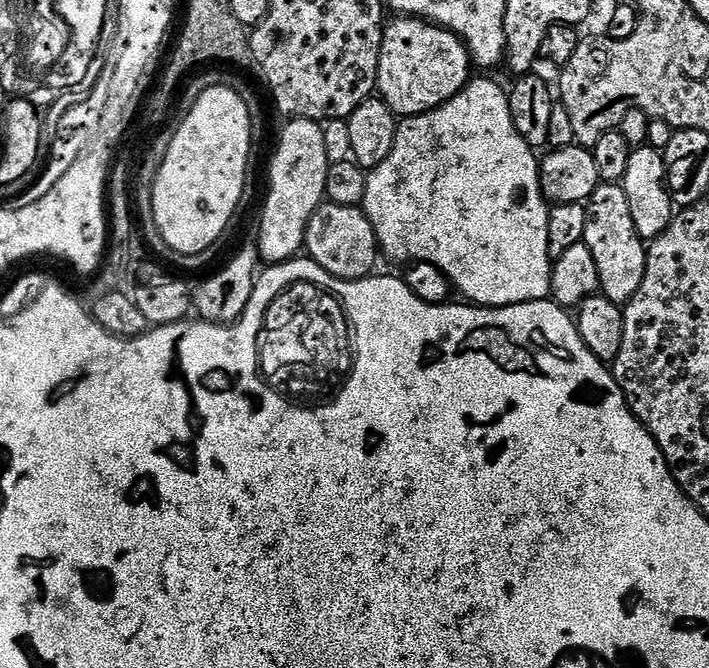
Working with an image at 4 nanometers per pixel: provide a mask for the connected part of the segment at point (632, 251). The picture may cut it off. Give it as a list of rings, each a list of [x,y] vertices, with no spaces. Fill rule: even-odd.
[[[601,183],[594,190],[594,194],[586,201],[586,230],[582,243],[588,247],[590,254],[594,254],[594,266],[598,266],[600,275],[600,292],[615,304],[621,306],[628,303],[634,294],[638,294],[638,286],[642,286],[642,278],[646,274],[646,258],[648,249],[646,241],[634,230],[634,218],[630,218],[630,202],[626,202],[626,194],[620,184]]]

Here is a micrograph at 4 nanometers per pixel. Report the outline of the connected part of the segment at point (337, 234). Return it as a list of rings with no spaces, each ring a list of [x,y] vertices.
[[[331,202],[321,204],[310,218],[304,235],[304,248],[310,259],[322,266],[322,270],[343,280],[361,280],[364,276],[373,275],[375,268],[372,267],[378,257],[376,235],[363,207],[338,206]]]

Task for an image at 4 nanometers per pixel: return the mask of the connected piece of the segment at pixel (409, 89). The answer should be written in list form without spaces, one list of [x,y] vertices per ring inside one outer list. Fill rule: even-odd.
[[[396,18],[396,21],[393,24],[391,21],[384,30],[376,82],[379,95],[384,95],[385,102],[397,112],[397,117],[417,116],[434,110],[450,98],[457,96],[468,84],[470,79],[468,71],[473,71],[473,68],[468,47],[456,37],[455,32],[449,32],[448,29],[441,28],[439,24],[430,24],[427,20],[419,18]]]

